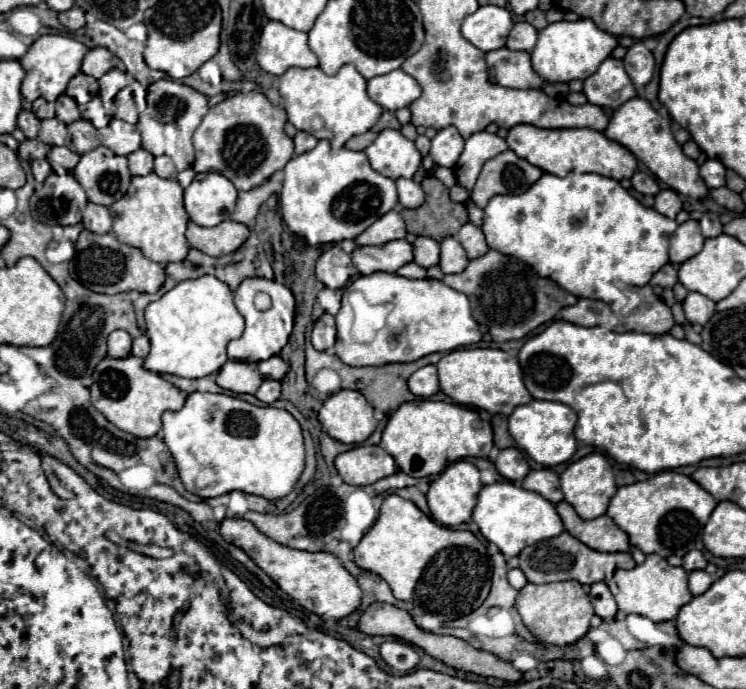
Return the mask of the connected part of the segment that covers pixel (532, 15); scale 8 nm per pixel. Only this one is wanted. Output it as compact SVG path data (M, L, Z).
M532 10L532 12L524 14L524 18L526 18L526 22L530 22L532 26L536 26L536 30L542 30L544 26L548 26L546 16L544 16L544 12L542 12L542 10Z

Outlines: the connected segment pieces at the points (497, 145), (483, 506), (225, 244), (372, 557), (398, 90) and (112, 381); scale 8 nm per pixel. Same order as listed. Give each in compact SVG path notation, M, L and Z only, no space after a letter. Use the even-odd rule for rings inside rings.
M482 130L480 134L472 134L472 138L466 140L466 148L458 158L458 164L454 166L458 184L472 190L484 162L498 156L504 150L508 150L504 138L496 134L488 134L486 130Z
M494 482L490 486L482 486L472 520L478 524L482 536L488 542L496 544L508 558L518 556L530 544L554 538L556 534L564 532L562 518L558 516L552 502L536 492L518 488L512 482Z
M224 220L214 228L202 228L194 222L188 222L186 238L192 248L208 254L208 256L224 256L238 250L248 238L250 230L246 224Z
M396 494L384 498L378 520L354 548L354 562L384 578L398 600L438 614L442 622L456 620L482 606L492 578L484 542L472 532L452 530L434 522L416 504Z
M392 70L384 76L368 80L368 96L384 110L398 110L410 106L420 96L420 84L404 70Z
M106 356L92 374L92 406L106 416L118 430L134 434L136 438L152 438L162 428L160 416L166 410L180 410L186 402L186 392L178 390L174 384L164 380L160 374L144 368L144 360L136 356L110 358Z

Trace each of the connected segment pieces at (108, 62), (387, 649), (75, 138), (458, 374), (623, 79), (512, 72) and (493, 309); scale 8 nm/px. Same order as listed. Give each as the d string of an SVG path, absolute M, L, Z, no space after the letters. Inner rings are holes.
M92 48L82 62L82 72L94 78L104 76L106 72L110 72L112 68L120 66L120 60L106 48Z
M398 640L384 642L380 646L380 654L382 654L382 660L398 672L410 672L420 662L420 654L410 644L398 642Z
M76 120L68 124L68 134L70 134L72 150L78 154L86 154L88 150L94 150L96 146L100 146L98 130L88 120Z
M464 348L446 354L438 364L440 390L456 404L476 406L490 414L512 414L520 404L528 404L532 396L522 382L522 370L518 358L498 348Z
M610 56L590 78L584 80L584 94L588 102L596 106L618 108L638 92L624 70L624 62Z
M498 48L486 53L490 75L496 72L496 84L506 88L542 88L544 80L534 72L528 52Z
M488 250L484 256L470 260L466 270L460 274L446 274L442 282L454 290L464 292L470 298L474 320L488 326L494 342L520 340L540 324L550 322L564 306L578 302L574 294L560 288L554 280L538 276L524 262L512 256L504 256L496 250Z

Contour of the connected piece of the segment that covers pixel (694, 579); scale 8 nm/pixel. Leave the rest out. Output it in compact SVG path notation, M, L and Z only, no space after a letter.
M694 570L690 574L690 580L688 580L688 588L692 592L692 596L698 596L698 594L704 594L712 584L712 578L708 572L704 570Z

